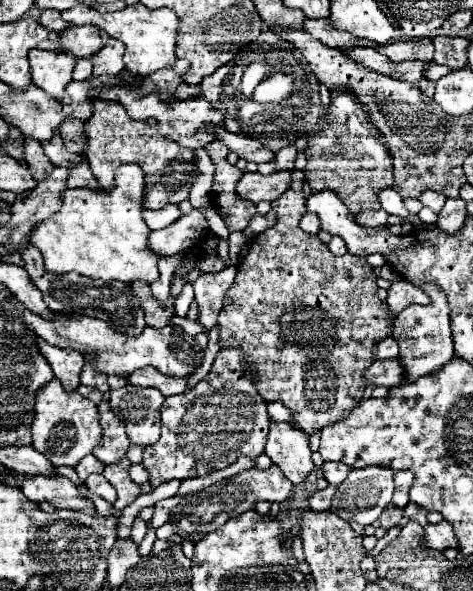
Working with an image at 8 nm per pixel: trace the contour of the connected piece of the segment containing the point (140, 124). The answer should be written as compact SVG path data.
M94 100L94 114L86 120L86 136L88 148L84 150L84 156L88 158L100 188L112 190L116 170L126 162L136 162L144 166L146 172L146 208L160 210L166 204L180 204L188 200L190 188L198 178L196 162L192 158L194 150L180 148L174 140L162 136L156 120L132 120L122 104Z

